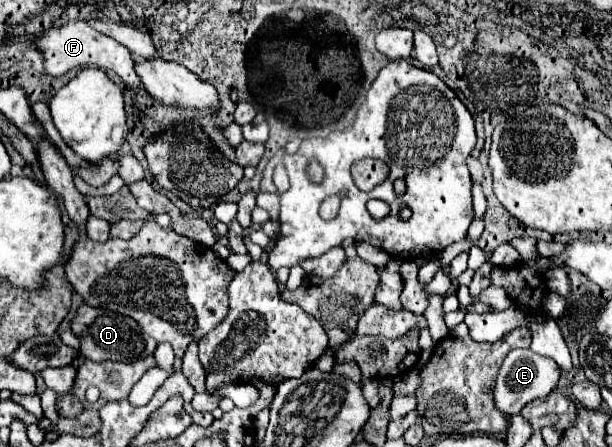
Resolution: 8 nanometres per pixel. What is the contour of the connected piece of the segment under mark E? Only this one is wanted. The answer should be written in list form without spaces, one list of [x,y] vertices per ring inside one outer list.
[[[530,348],[510,350],[502,368],[500,368],[498,380],[496,380],[496,388],[494,388],[496,406],[506,414],[518,414],[522,410],[522,406],[526,406],[528,402],[546,398],[552,390],[556,390],[560,374],[562,374],[560,366],[548,356],[534,354]]]

